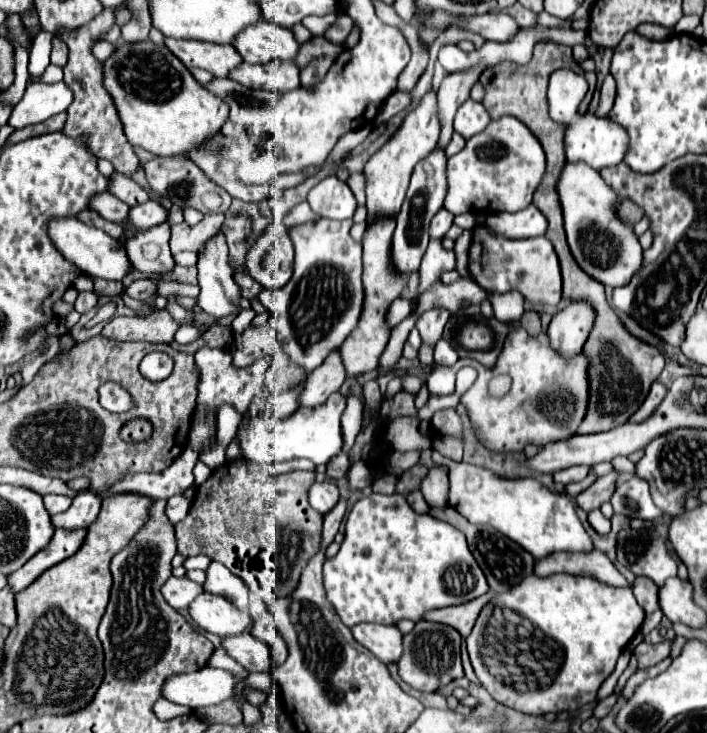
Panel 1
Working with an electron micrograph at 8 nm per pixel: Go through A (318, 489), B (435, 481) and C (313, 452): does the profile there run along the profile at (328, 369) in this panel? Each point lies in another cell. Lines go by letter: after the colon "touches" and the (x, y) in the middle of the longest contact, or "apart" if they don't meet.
A: apart
B: apart
C: touches (318, 405)

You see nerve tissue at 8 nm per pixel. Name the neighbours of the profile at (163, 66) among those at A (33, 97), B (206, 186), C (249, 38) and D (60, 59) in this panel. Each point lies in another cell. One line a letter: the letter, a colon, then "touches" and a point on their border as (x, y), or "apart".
A: apart
B: touches (169, 155)
C: apart
D: apart

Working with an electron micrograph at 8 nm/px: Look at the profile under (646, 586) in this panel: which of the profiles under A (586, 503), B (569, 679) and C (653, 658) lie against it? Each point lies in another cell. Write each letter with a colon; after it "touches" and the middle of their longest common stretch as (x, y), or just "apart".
A: apart
B: touches (637, 600)
C: apart

